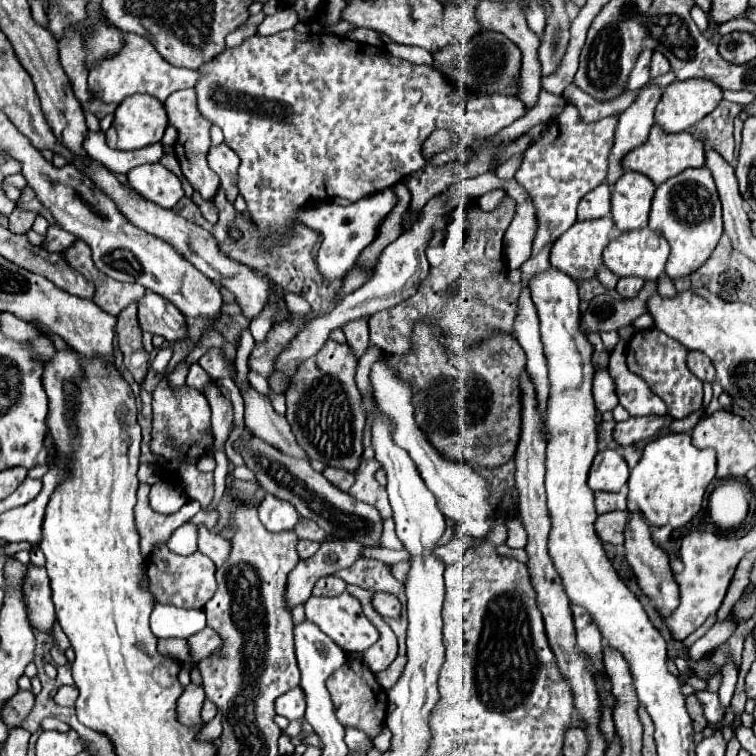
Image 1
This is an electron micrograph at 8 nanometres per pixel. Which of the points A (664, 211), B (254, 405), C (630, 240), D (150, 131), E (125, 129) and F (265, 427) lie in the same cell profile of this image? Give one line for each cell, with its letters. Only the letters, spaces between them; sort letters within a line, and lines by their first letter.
A
B F
C
D E

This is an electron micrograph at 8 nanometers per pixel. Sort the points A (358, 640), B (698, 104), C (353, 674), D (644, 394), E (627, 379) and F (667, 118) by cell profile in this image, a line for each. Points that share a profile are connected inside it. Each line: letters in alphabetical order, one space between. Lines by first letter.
A
B F
C
D E

